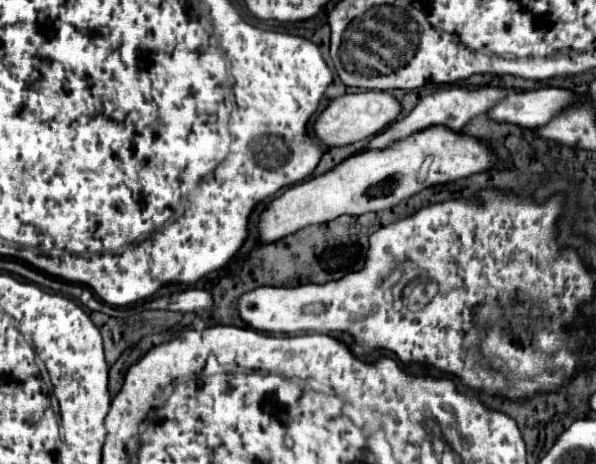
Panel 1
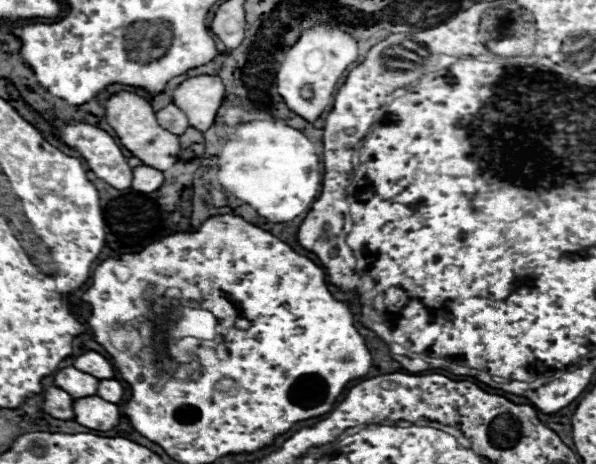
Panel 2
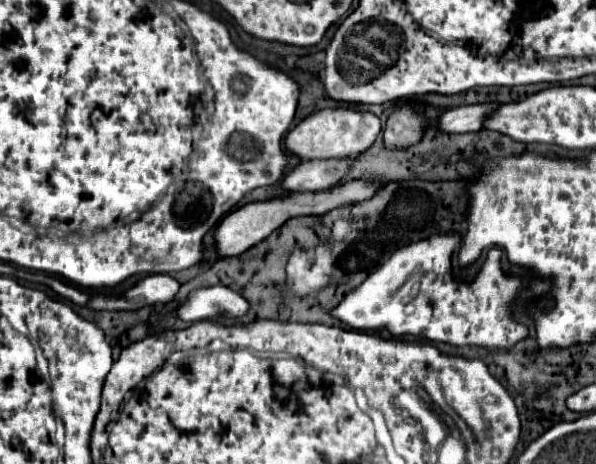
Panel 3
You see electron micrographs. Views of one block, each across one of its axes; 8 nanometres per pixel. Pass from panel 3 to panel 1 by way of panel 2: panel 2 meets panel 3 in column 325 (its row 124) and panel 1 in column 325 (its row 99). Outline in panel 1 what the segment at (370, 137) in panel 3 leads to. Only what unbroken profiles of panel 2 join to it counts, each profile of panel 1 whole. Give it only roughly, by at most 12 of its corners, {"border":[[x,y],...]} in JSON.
{"border":[[382,90],[344,94],[314,122],[326,146],[380,134],[402,104]]}

